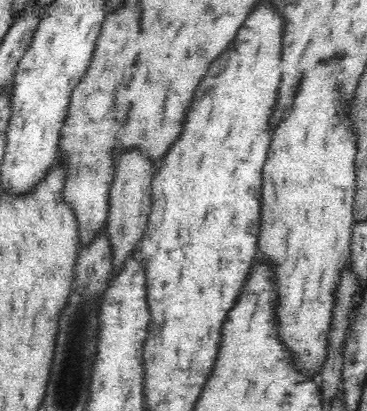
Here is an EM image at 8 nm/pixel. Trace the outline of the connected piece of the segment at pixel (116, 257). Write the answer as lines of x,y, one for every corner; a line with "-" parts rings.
126,151
122,156
118,156
116,160
116,169
113,182
109,191
109,213
106,219
107,238
111,245
111,268
115,273
124,269
124,263
126,259
140,248
140,243
144,237
146,231
146,223
148,221
148,215
151,211
151,181
155,174
154,166
150,162
150,158
146,159
140,151

